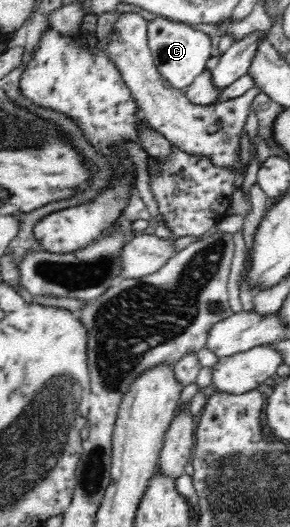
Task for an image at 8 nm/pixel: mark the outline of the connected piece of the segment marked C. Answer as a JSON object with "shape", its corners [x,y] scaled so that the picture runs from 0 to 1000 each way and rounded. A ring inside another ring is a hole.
{"shape":[[[538,34],[507,46],[510,91],[524,102],[531,125],[593,165],[631,171],[700,137],[714,116],[731,108],[724,70],[697,59],[676,59],[634,42],[579,34]]]}

